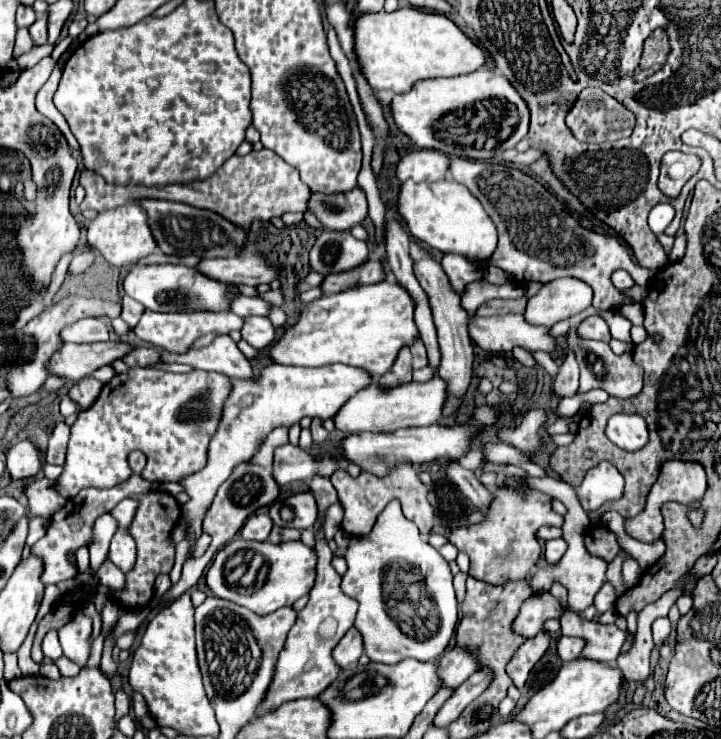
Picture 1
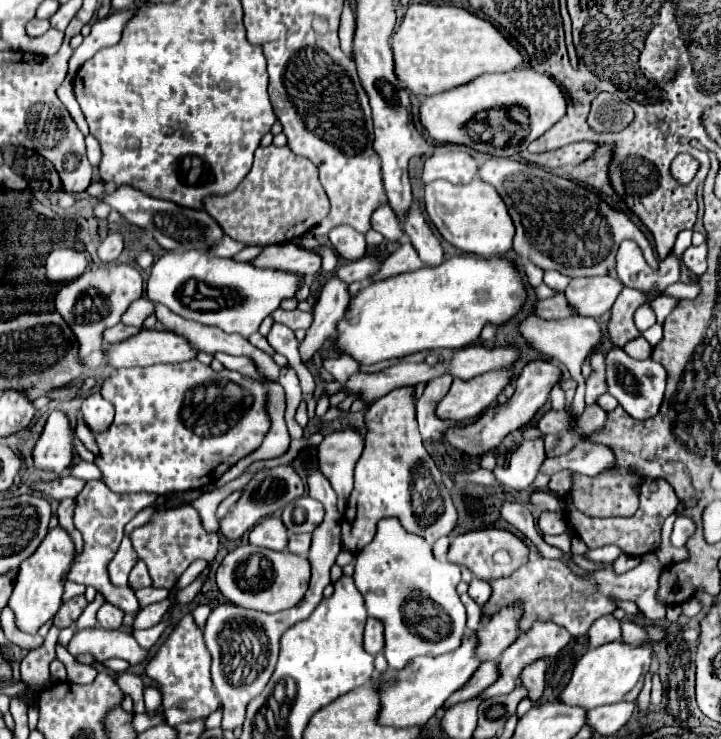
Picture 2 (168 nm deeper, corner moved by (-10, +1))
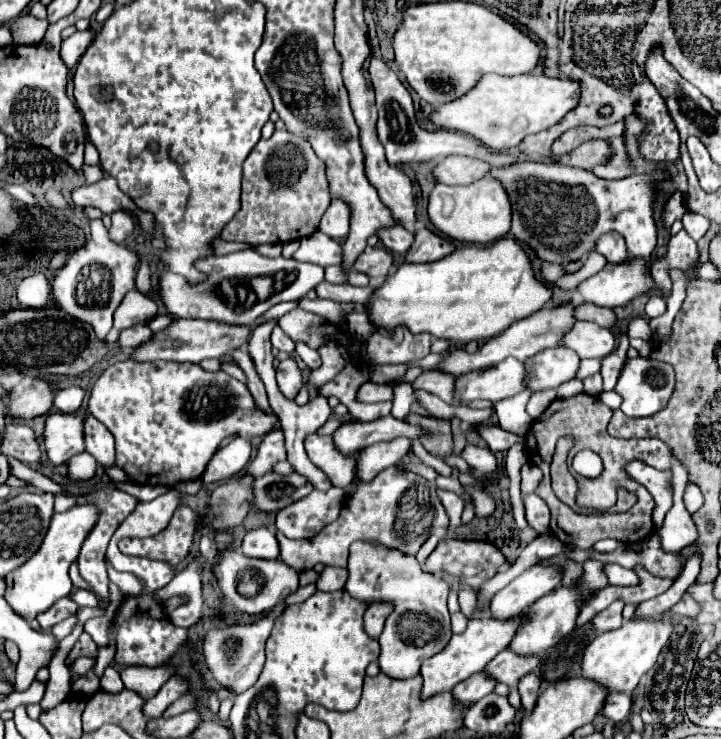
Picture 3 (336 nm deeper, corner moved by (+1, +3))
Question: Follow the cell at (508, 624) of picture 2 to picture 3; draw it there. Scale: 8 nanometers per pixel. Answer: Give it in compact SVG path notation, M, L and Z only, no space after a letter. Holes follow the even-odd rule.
M531 566L503 590L499 590L491 604L489 614L497 620L513 620L535 600L555 590L561 582L561 570L555 566Z

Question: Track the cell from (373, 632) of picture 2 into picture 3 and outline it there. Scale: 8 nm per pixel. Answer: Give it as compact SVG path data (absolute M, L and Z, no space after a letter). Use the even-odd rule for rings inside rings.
M377 602L377 604L371 604L367 610L365 610L365 618L363 618L363 628L367 632L367 636L371 638L379 638L381 630L383 630L383 622L387 618L387 614L391 612L391 604L385 604L385 602Z

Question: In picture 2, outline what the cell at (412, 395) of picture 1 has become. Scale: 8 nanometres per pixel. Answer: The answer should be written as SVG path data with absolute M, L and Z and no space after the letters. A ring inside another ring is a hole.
M494 370L472 380L456 378L436 412L440 418L452 418L456 422L476 418L504 392L512 378L514 370Z

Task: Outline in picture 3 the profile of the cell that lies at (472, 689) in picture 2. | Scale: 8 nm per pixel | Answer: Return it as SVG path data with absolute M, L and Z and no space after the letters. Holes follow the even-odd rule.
M501 652L495 656L495 660L491 660L483 672L485 676L493 676L493 680L509 684L509 686L517 686L519 678L525 676L527 672L531 672L535 666L539 664L539 656L517 656L513 652Z

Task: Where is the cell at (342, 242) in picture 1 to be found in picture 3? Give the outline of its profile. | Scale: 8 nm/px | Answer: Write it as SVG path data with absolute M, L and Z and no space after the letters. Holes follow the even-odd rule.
M333 200L321 218L319 230L333 240L345 240L349 232L349 208L341 200Z

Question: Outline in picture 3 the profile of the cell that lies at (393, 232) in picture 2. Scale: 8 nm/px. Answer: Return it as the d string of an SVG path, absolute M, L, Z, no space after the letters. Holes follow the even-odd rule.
M401 226L381 228L381 232L377 232L377 236L389 250L399 252L399 254L405 254L409 250L409 246L413 244L413 234Z

